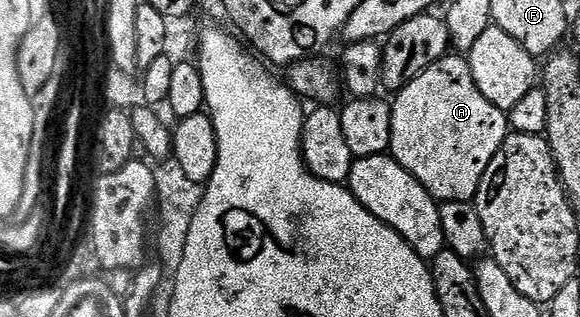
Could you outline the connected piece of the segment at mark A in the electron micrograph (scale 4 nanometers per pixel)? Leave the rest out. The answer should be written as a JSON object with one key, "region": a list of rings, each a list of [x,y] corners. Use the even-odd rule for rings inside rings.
{"region":[[[462,55],[441,57],[432,67],[428,67],[416,79],[407,81],[404,88],[397,90],[393,98],[392,139],[389,156],[396,158],[419,183],[439,202],[473,201],[492,155],[500,151],[508,132],[507,110],[496,107],[480,95],[476,79],[470,74],[470,62]]]}

